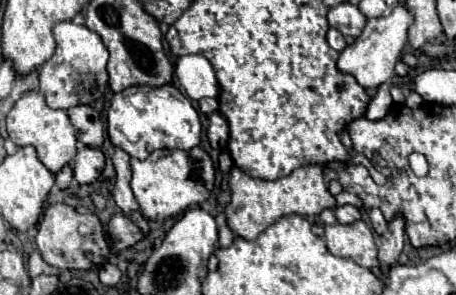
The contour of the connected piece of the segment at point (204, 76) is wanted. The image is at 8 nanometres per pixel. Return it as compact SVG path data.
M183 55L177 59L175 75L185 93L199 101L205 97L219 97L219 83L213 65L203 55Z

